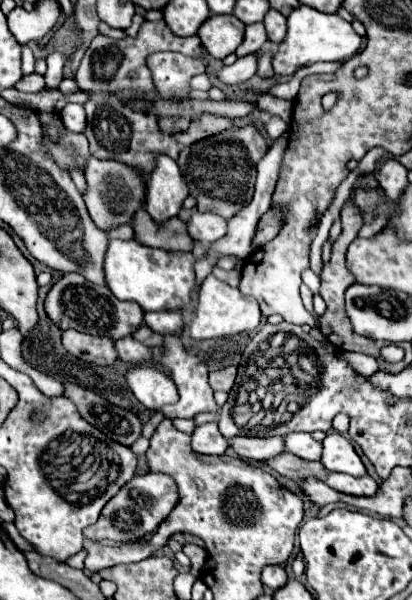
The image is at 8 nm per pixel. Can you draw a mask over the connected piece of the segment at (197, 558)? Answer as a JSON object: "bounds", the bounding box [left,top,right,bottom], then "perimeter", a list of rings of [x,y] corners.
{"bounds":[183,544,207,576],"perimeter":[[[185,544],[183,546],[183,552],[189,556],[189,560],[191,560],[191,574],[195,574],[195,576],[199,576],[199,572],[201,572],[201,566],[203,566],[203,562],[205,562],[205,558],[207,558],[207,552],[205,552],[205,548],[201,548],[201,546],[197,546],[197,544]]]}

